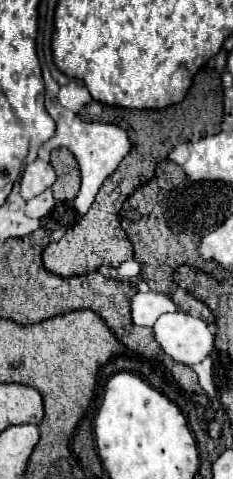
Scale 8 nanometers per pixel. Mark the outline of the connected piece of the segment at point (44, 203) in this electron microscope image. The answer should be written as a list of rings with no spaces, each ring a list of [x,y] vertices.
[[[47,189],[47,191],[43,191],[41,195],[37,195],[37,197],[33,197],[31,201],[27,201],[25,215],[27,215],[27,217],[33,217],[33,219],[41,219],[41,217],[45,217],[51,209],[53,209],[53,195],[51,195],[51,189]]]

